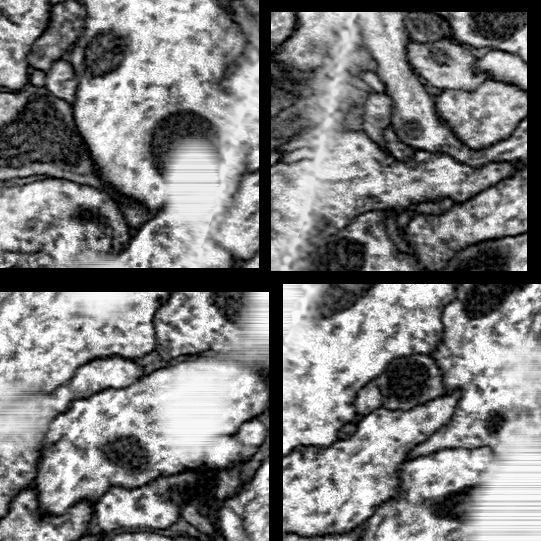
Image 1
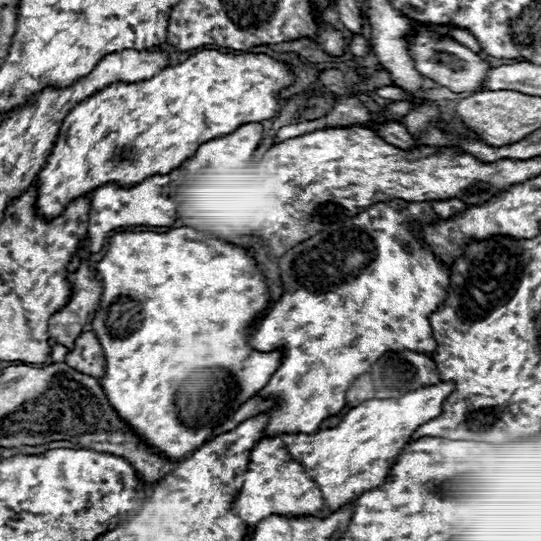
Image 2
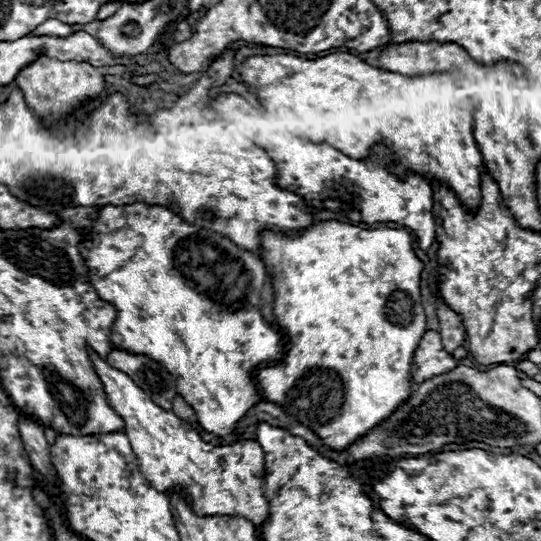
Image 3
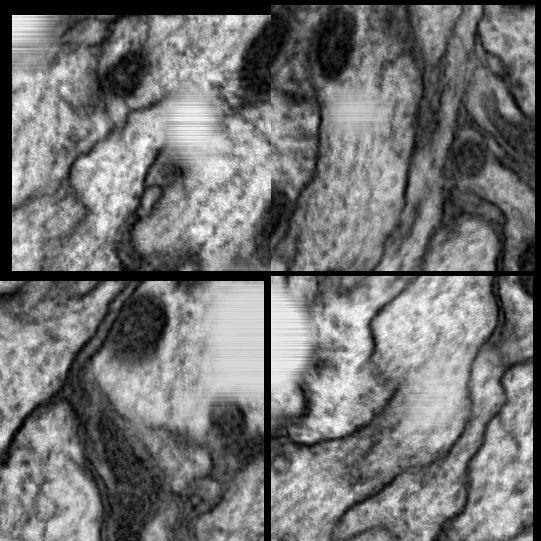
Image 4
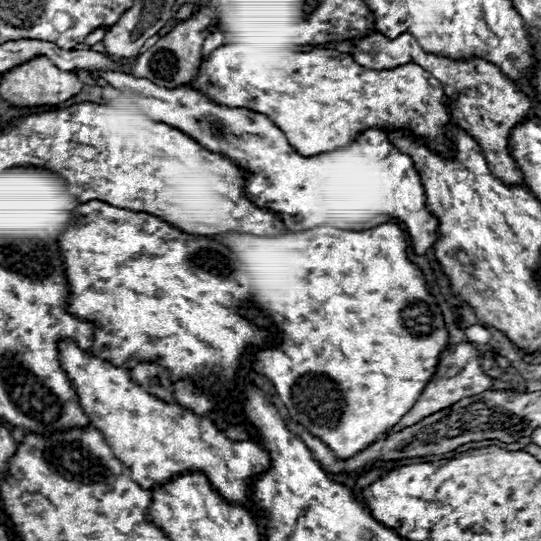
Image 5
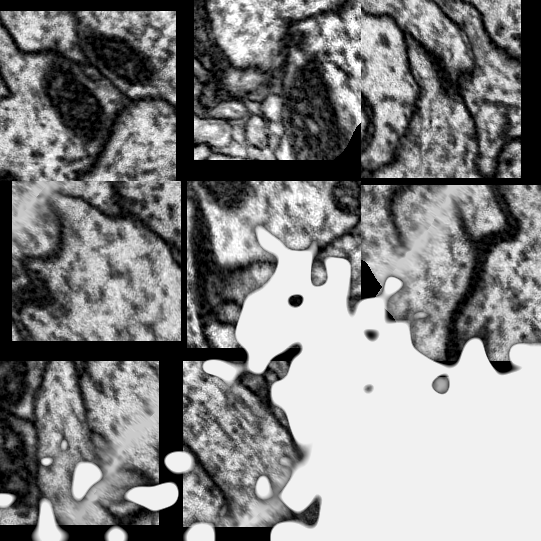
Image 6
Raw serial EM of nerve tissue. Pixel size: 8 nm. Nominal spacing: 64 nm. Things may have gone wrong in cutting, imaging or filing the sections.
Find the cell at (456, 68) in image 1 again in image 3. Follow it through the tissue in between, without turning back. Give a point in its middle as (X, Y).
(130, 32)

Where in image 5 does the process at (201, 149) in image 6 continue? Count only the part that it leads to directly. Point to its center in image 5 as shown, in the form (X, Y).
(540, 438)

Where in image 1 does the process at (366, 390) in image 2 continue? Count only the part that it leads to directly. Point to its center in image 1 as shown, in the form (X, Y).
(369, 399)

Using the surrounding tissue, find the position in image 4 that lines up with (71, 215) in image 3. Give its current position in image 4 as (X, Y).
(307, 80)

